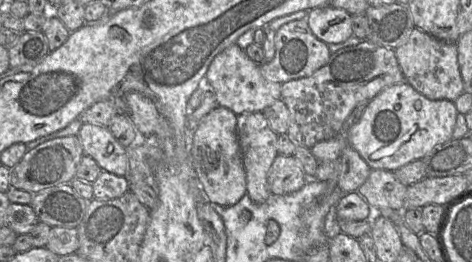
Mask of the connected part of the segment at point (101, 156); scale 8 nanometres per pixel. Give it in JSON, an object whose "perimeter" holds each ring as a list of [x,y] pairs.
{"perimeter":[[[83,123],[78,133],[85,155],[93,158],[102,170],[126,176],[127,149],[121,145],[111,130],[94,123]]]}

